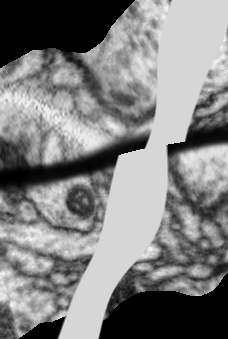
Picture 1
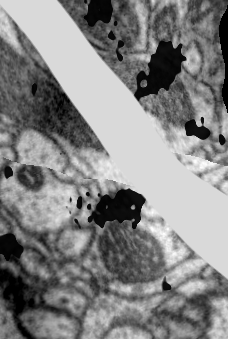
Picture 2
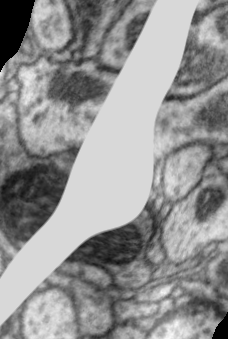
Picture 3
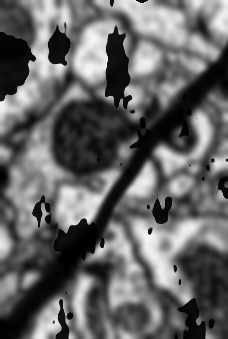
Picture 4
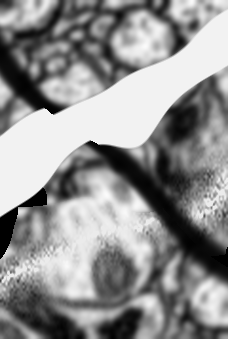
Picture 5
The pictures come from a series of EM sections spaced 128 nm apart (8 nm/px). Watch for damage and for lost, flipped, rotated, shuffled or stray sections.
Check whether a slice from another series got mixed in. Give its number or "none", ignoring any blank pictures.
none

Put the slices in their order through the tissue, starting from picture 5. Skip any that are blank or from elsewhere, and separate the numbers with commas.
5, 1, 4, 3, 2

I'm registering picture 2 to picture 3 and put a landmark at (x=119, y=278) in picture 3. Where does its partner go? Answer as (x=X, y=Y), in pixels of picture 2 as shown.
(x=99, y=277)

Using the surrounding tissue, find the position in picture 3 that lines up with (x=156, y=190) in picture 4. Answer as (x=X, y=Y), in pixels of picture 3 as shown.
(x=195, y=157)

